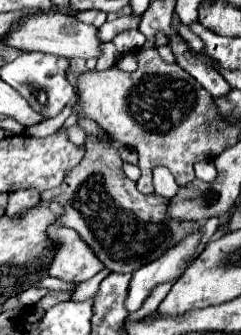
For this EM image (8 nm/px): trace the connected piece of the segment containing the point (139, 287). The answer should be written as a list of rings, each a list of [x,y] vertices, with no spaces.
[[[202,231],[198,233],[190,233],[190,237],[186,237],[186,241],[182,241],[182,245],[176,245],[174,249],[168,249],[158,261],[140,267],[130,281],[130,289],[128,289],[128,299],[126,299],[126,307],[128,311],[138,311],[144,303],[144,299],[148,297],[148,293],[162,281],[170,281],[174,277],[178,277],[186,265],[190,255],[194,255],[198,243],[200,243]]]

